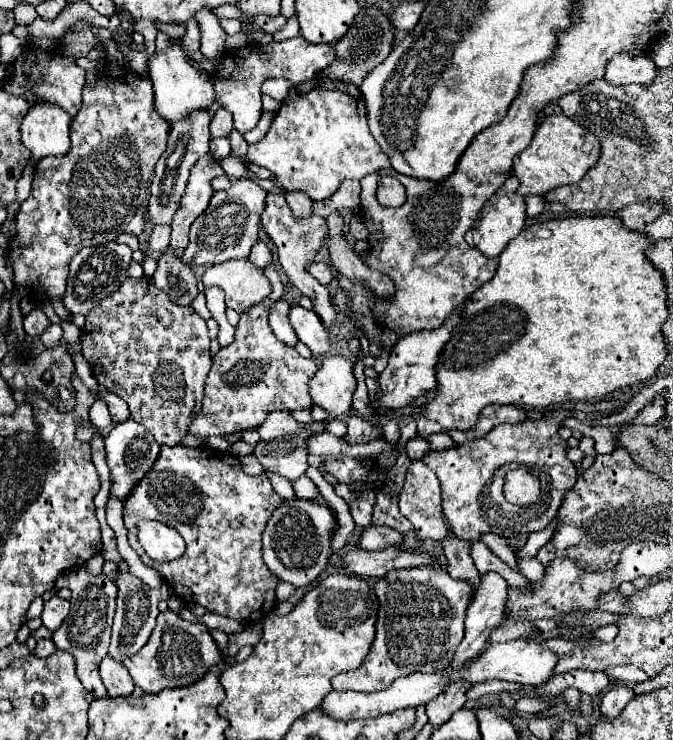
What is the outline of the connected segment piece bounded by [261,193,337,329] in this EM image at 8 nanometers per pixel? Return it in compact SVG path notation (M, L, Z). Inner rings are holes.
M269 193L265 199L265 211L261 215L261 225L267 231L267 235L273 239L275 247L277 247L277 255L279 255L279 263L285 271L285 275L289 277L289 281L313 301L313 311L317 313L317 317L321 319L323 327L331 329L335 323L335 307L331 307L331 297L327 287L323 287L319 281L315 281L309 273L307 273L307 263L311 263L315 259L315 253L325 245L325 237L327 237L327 223L325 219L318 215L312 214L308 219L297 219L285 197L281 193Z

